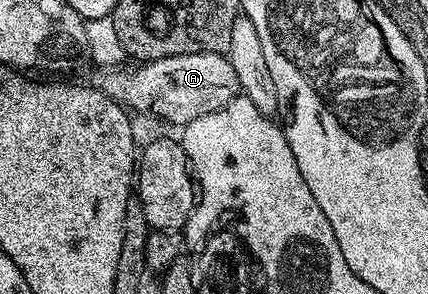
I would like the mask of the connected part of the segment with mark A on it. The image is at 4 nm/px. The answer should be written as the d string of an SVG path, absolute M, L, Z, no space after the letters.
M226 54L168 56L146 60L135 66L138 66L135 70L114 68L103 73L101 90L124 108L131 111L151 110L152 113L175 122L178 128L184 128L192 120L208 112L224 108L240 94L236 68L232 68Z

